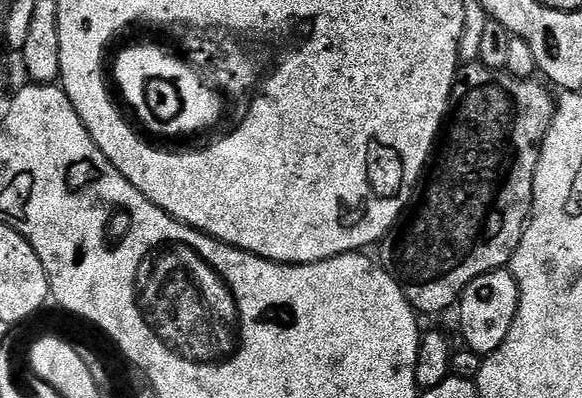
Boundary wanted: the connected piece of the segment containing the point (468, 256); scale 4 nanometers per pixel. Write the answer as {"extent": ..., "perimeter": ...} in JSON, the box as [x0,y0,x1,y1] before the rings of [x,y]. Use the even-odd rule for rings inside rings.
{"extent":[377,60,557,314],"perimeter":[[[479,60],[460,68],[451,93],[451,114],[427,163],[425,180],[399,216],[398,225],[377,246],[379,264],[398,281],[416,314],[445,312],[458,302],[473,279],[510,266],[531,216],[539,149],[555,118],[557,101],[554,96],[551,98],[550,92],[552,90],[542,80],[496,72]]]}

